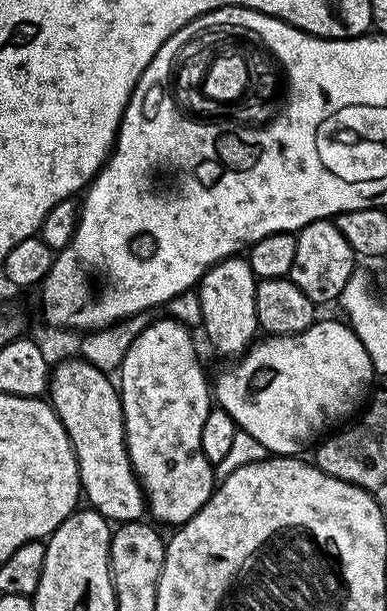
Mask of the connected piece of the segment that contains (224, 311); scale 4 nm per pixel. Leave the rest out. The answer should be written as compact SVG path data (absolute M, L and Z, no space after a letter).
M245 258L221 259L198 282L196 294L202 310L201 326L206 327L210 343L222 355L238 357L259 334L256 317L256 277Z

